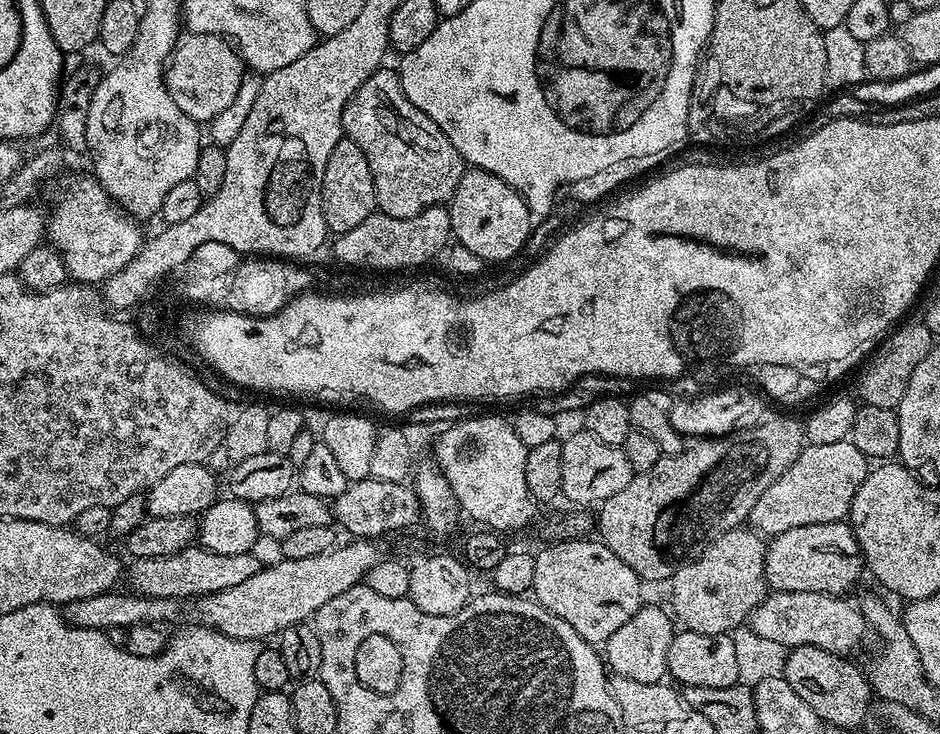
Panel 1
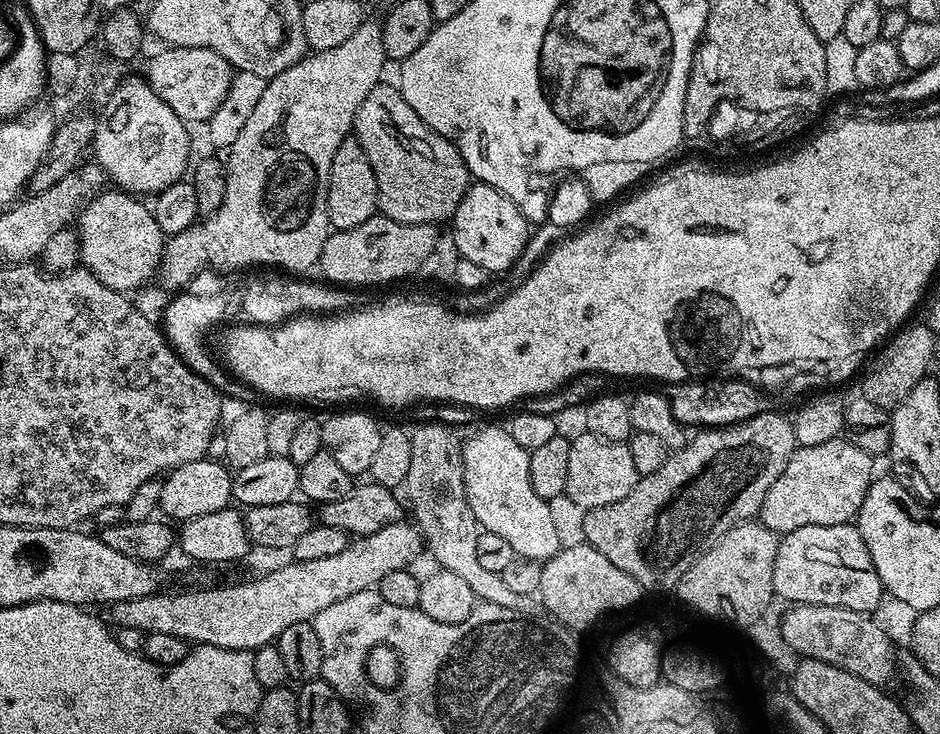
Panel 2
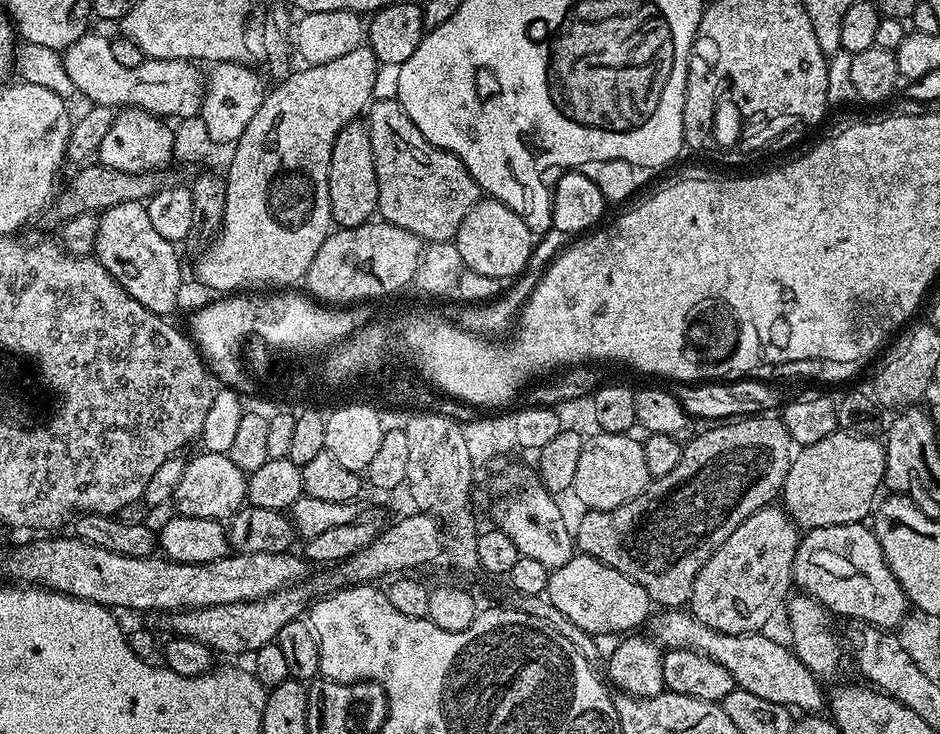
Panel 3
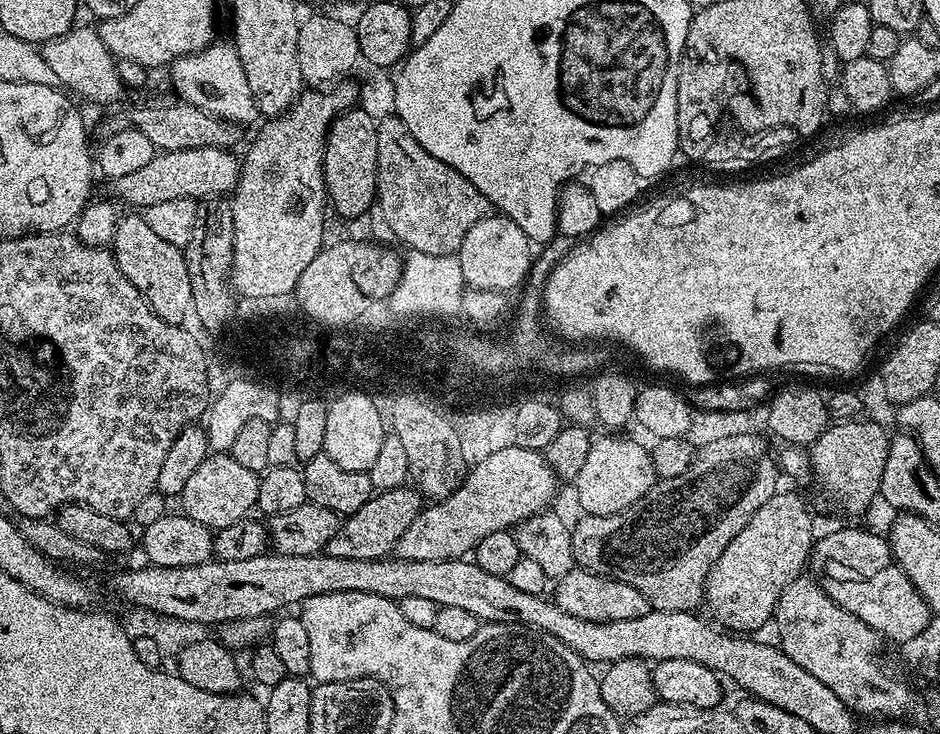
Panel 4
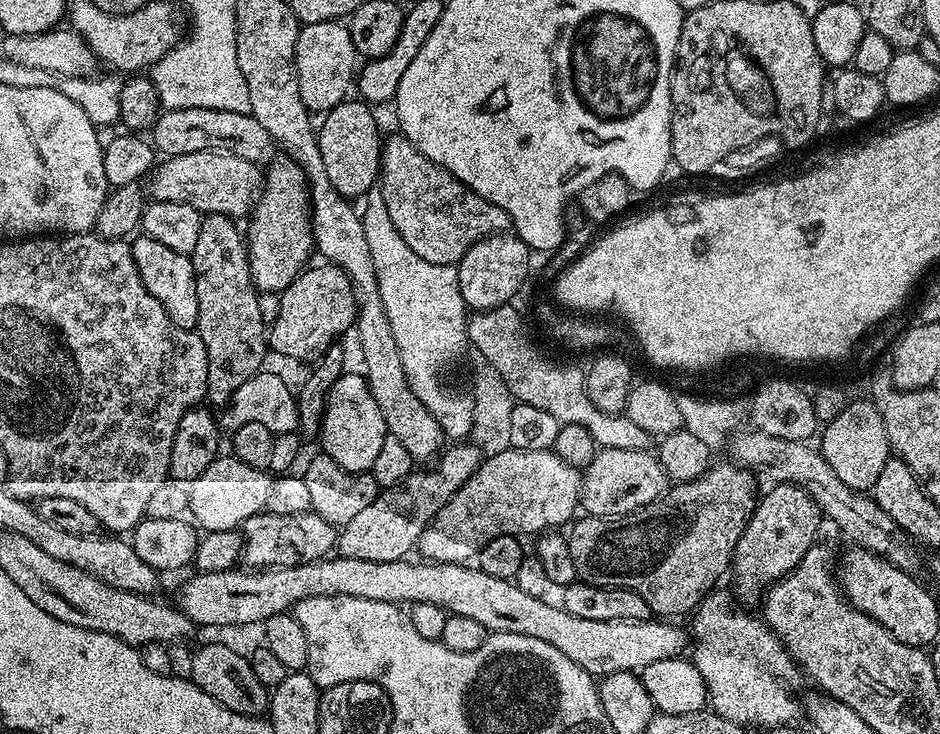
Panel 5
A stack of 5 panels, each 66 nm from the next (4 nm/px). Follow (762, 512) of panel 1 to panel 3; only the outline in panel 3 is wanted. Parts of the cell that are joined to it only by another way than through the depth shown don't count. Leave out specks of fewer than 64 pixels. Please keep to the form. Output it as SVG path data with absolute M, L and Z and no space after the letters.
M837 430L819 442L803 445L793 455L784 479L782 507L788 517L804 530L867 521L873 515L876 491L881 491L886 470L885 445L876 438Z

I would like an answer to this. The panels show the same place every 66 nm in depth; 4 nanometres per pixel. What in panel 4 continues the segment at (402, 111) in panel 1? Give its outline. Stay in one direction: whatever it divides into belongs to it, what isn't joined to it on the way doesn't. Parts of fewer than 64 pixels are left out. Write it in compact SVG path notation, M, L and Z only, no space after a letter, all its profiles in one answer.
M393 114L379 121L378 130L378 178L376 179L376 204L380 206L386 223L390 226L393 237L405 244L405 249L421 251L422 254L454 255L459 253L462 238L474 222L490 215L490 205L486 197L479 192L458 170L446 166L446 162L438 162L422 146L418 146L418 138L406 130L399 116Z

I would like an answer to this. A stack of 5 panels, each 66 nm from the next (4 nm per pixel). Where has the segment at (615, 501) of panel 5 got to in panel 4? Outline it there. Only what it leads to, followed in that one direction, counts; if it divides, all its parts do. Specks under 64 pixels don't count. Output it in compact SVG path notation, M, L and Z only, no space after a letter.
M604 434L593 439L590 450L586 453L586 463L574 481L576 500L580 503L580 512L589 516L618 514L638 498L642 498L657 482L652 453L643 448L636 440L627 440L624 434Z

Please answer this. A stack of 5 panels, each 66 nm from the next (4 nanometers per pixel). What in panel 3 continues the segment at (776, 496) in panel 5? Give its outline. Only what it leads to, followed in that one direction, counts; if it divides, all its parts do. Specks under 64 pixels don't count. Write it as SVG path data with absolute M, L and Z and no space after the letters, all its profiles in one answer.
M780 506L759 508L698 570L690 611L706 626L722 634L746 634L767 629L768 619L789 599L794 554L801 529Z

